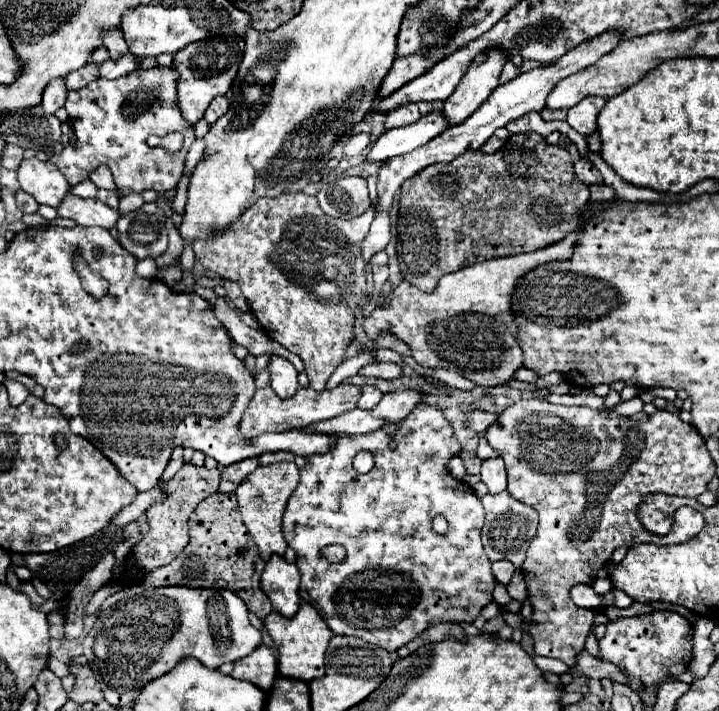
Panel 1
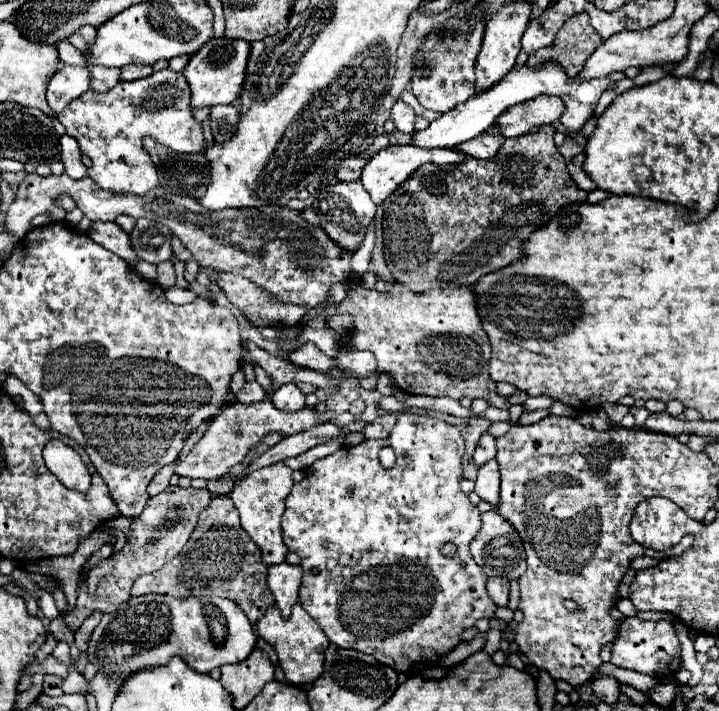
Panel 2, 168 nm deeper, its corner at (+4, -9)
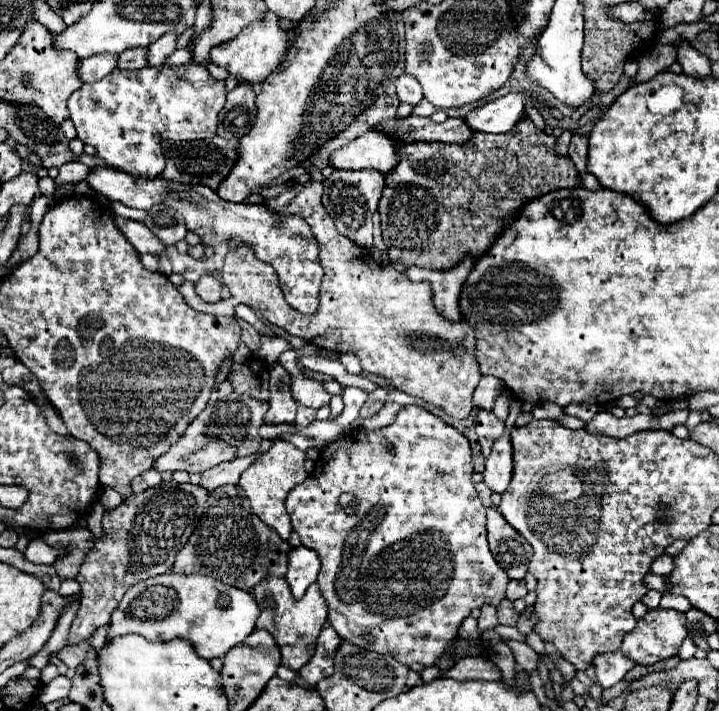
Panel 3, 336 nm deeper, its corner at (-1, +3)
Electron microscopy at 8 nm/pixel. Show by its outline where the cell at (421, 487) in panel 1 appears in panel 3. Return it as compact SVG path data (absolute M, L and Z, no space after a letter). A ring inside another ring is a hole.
M404 406L396 420L388 426L388 432L370 432L362 438L340 438L334 440L332 444L328 444L318 458L318 466L320 470L314 470L302 484L298 484L296 488L290 490L288 498L286 498L286 510L292 518L292 526L294 532L300 536L302 546L312 548L314 552L318 552L322 568L318 572L318 588L322 592L322 598L328 604L328 620L334 626L334 630L340 634L342 640L348 640L350 644L356 644L358 648L366 648L366 650L374 650L378 654L388 654L394 656L398 662L402 664L424 664L424 666L432 666L436 664L436 660L446 652L446 648L456 640L458 636L458 628L462 624L462 620L474 610L474 608L482 608L486 604L490 606L498 606L504 598L506 592L506 584L508 584L508 576L506 572L502 572L502 568L498 568L490 548L488 548L488 540L486 540L486 508L480 502L476 490L474 490L474 482L472 482L472 458L470 458L470 442L468 438L456 430L454 426L446 424L442 418L434 416L432 412L428 412L422 406ZM396 442L396 454L388 452L388 444ZM342 494L352 494L358 504L354 508L352 514L346 512L346 508L342 508L340 504L340 496ZM366 634L372 636L372 640L364 638Z

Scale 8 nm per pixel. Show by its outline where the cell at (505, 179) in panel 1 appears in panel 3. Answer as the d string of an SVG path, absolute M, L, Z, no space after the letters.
M526 115L522 122L506 134L476 134L464 144L410 142L398 152L400 162L390 176L378 204L382 216L382 238L388 246L392 262L404 266L420 266L428 270L450 270L470 258L474 264L490 250L494 240L512 226L520 210L534 198L560 188L578 188L582 178L570 160L556 152L556 136L536 128Z

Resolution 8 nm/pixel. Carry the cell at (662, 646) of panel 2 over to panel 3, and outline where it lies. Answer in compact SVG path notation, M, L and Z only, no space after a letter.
M656 608L656 610L648 610L642 618L638 618L636 628L624 636L620 652L624 652L624 656L628 656L638 664L656 664L660 660L676 656L686 636L688 636L688 628L686 628L686 616L682 612Z

